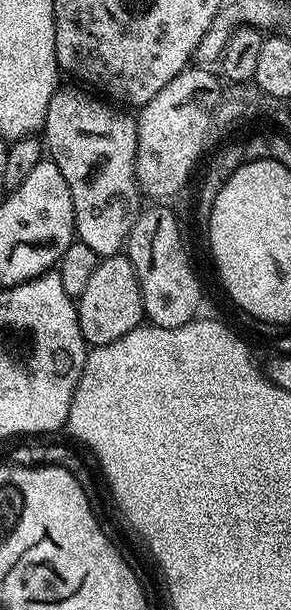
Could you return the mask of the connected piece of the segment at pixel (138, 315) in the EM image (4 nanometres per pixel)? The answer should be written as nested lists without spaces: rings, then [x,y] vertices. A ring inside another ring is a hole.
[[[114,254],[99,260],[90,281],[86,284],[86,289],[83,289],[78,298],[76,316],[80,336],[84,338],[89,348],[110,345],[110,341],[126,337],[126,333],[130,333],[145,322],[140,282],[127,254]]]

